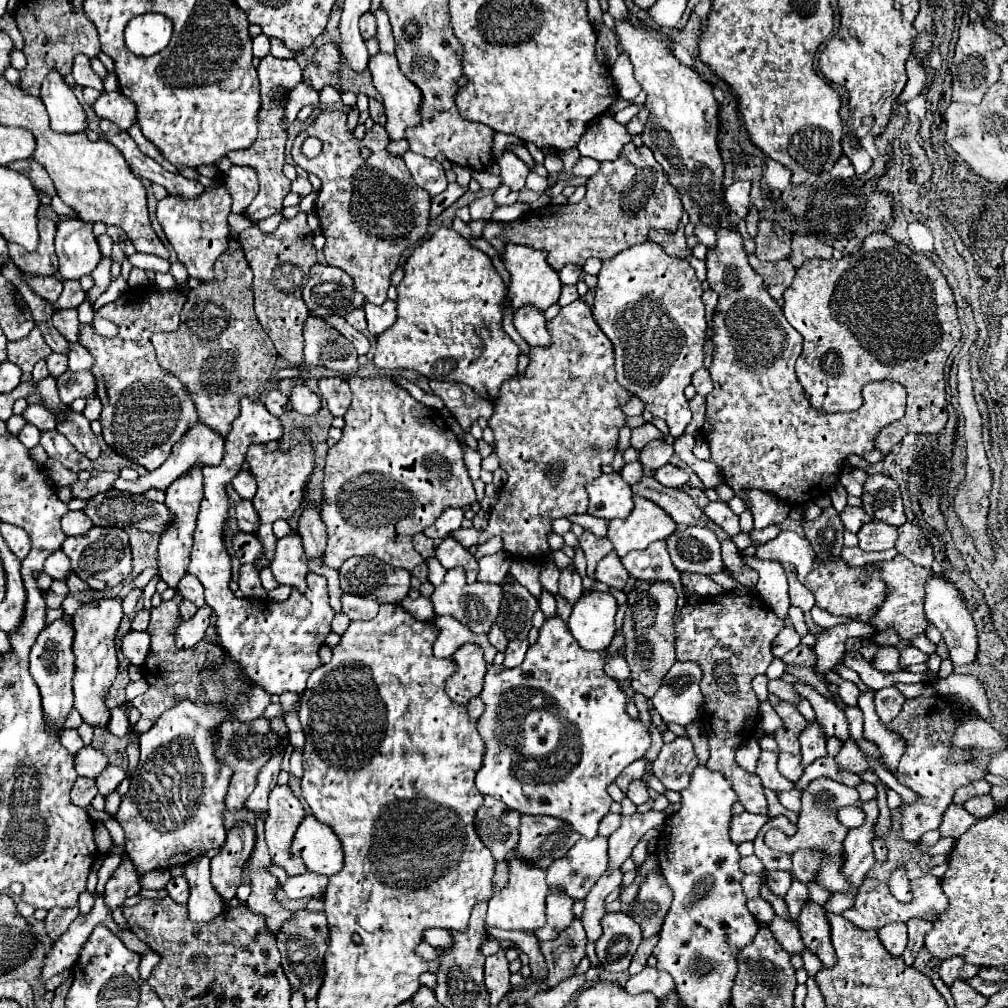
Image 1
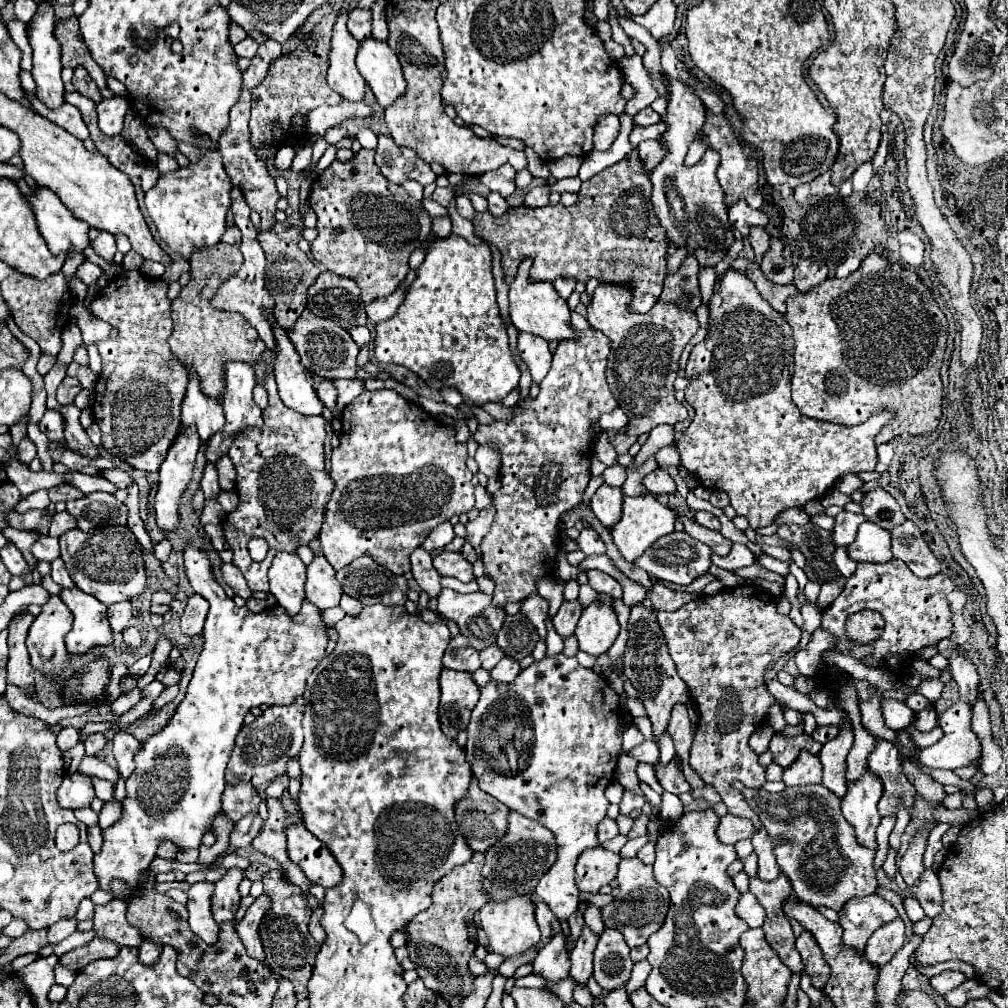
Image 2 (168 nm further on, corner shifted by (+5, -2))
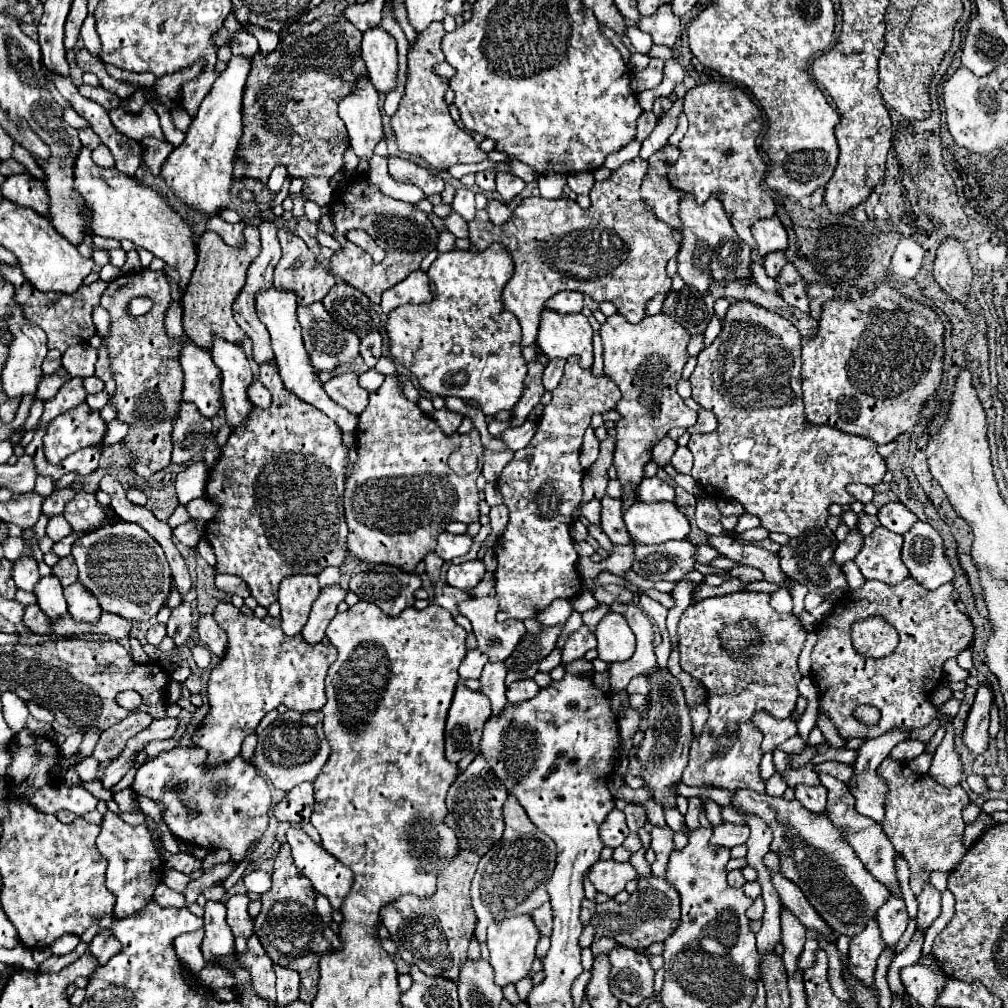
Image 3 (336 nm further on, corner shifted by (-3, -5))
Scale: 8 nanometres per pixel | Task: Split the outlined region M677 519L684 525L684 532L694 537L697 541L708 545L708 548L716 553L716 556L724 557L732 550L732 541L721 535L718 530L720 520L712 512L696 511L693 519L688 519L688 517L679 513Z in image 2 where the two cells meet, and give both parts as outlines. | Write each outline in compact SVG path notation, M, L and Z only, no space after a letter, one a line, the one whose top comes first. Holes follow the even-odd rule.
M696 511L693 519L696 524L700 524L702 527L712 531L717 530L720 526L720 520L709 511Z
M683 514L677 516L677 519L684 525L684 532L688 533L691 537L694 537L697 541L705 543L712 552L716 553L716 556L728 555L732 550L733 543L721 535L719 530L709 530L702 527L700 524L696 524L694 519L688 519Z

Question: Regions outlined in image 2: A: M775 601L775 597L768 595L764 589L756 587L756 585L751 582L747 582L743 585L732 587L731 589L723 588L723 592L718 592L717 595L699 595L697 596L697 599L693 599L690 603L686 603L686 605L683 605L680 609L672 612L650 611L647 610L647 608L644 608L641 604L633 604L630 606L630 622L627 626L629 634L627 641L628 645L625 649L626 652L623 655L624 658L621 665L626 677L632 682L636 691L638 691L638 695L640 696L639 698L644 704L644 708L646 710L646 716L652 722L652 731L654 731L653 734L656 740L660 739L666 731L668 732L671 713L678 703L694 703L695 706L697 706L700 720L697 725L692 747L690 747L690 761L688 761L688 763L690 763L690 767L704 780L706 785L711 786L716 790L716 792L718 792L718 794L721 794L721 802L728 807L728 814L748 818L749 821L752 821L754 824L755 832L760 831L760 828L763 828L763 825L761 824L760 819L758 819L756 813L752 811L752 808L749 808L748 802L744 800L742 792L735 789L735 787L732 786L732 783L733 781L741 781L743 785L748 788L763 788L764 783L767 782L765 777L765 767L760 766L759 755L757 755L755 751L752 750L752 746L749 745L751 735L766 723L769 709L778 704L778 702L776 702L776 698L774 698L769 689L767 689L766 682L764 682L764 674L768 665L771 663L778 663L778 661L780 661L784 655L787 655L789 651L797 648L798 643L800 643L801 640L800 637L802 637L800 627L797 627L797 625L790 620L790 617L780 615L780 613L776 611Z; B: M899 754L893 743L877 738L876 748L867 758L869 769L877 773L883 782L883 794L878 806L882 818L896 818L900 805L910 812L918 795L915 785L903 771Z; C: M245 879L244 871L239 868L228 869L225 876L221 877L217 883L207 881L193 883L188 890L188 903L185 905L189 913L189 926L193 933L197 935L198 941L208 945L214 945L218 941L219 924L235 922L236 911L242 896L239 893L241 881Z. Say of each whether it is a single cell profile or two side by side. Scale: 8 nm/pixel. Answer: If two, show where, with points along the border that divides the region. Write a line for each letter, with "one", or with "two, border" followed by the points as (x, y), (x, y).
A: two, border (656, 612), (655, 616), (668, 654), (678, 676), (687, 686), (692, 702)
B: one
C: two, border (215, 884), (210, 900), (210, 909), (212, 918), (218, 924)

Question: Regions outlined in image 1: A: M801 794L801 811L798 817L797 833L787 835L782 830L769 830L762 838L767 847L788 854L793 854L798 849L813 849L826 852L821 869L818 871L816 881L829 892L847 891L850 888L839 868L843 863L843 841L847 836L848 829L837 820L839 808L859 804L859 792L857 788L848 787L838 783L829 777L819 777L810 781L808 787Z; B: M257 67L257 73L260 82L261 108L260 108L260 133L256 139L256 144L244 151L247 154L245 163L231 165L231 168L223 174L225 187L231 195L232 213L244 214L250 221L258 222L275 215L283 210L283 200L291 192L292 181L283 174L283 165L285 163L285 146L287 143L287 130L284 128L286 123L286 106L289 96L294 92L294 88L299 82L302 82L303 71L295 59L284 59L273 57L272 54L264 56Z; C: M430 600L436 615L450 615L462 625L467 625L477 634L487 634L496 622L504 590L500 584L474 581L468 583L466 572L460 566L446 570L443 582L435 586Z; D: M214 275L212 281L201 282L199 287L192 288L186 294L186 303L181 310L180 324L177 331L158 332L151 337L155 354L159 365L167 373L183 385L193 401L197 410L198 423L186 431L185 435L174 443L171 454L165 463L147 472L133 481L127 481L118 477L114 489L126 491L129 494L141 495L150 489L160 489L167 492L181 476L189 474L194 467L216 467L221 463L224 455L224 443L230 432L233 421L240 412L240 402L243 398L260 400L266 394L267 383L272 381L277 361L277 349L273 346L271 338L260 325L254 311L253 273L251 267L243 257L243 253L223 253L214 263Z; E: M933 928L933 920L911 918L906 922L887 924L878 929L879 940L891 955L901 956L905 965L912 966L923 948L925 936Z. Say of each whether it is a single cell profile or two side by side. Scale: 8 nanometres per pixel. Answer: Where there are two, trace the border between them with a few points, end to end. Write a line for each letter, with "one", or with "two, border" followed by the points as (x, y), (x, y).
A: one
B: two, border (245, 163), (250, 165), (256, 172), (257, 192), (243, 212)
C: one
D: two, border (198, 422), (205, 424), (224, 438)
E: two, border (906, 922), (907, 942), (900, 955)

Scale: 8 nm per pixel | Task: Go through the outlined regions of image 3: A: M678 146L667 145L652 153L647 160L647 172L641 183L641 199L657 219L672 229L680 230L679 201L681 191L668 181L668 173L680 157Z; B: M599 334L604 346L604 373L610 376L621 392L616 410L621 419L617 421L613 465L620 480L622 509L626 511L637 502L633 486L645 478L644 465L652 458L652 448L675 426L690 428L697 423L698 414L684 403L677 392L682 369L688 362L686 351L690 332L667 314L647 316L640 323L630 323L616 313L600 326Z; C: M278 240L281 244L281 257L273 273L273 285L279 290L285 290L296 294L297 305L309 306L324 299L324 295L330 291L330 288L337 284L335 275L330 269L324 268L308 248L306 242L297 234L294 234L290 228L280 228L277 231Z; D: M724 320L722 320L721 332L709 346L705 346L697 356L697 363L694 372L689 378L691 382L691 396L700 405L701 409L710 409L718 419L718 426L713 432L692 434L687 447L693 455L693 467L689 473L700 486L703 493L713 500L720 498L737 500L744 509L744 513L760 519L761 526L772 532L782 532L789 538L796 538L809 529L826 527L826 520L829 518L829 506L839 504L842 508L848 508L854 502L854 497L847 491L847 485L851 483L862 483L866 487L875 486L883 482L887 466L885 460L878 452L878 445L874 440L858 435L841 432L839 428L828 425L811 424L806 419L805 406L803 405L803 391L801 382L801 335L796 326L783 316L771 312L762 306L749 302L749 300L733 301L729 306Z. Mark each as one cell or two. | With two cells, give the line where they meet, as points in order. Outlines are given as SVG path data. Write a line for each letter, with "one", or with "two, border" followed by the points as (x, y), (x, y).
A: one
B: one
C: one
D: one

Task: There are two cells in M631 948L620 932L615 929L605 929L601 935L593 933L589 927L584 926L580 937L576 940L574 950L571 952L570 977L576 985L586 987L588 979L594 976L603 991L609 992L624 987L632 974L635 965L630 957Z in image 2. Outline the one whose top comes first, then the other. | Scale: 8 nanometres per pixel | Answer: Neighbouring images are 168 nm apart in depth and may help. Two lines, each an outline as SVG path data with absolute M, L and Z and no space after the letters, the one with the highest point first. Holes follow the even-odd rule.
M584 926L571 952L570 977L576 985L586 987L588 979L593 977L593 954L599 936Z
M605 929L599 935L593 954L593 976L603 991L612 992L628 983L635 965L630 950L615 929Z

